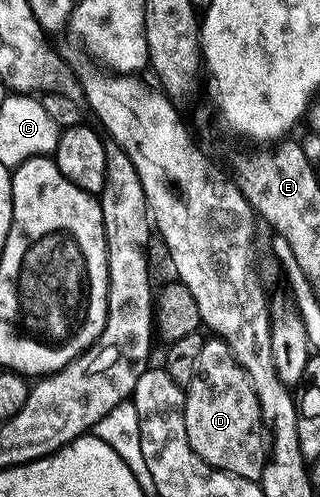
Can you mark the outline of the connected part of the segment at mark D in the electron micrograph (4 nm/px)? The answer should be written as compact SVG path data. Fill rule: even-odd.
M211 335L204 340L201 347L201 355L197 355L197 367L193 371L193 379L186 385L185 392L185 435L189 435L189 447L193 447L193 451L197 451L197 455L201 455L201 459L205 459L205 463L209 463L214 469L220 469L226 473L233 474L234 477L241 479L249 479L250 481L259 481L263 475L263 468L267 466L269 460L269 437L266 432L255 433L255 428L260 428L263 416L261 415L261 407L257 395L251 386L251 380L246 371L235 362L234 355L229 351L229 347L222 337Z

